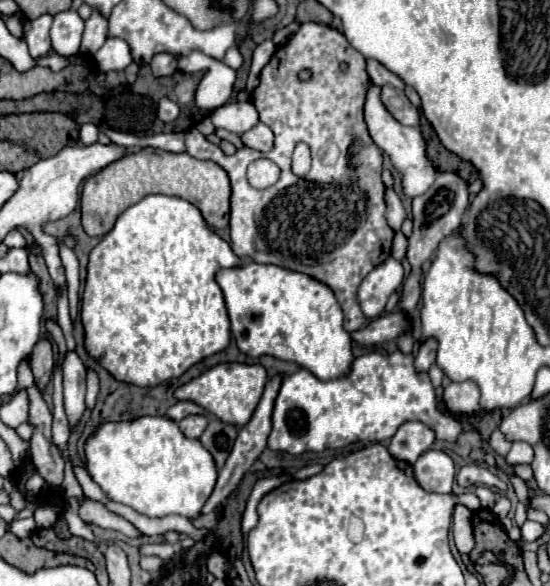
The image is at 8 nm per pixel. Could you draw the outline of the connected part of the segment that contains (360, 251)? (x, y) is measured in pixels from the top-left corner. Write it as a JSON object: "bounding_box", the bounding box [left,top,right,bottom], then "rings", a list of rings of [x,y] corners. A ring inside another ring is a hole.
{"bounding_box":[185,22,393,332],"rings":[[[305,22],[305,24],[301,24],[299,32],[297,32],[285,46],[279,46],[279,48],[277,48],[277,52],[273,54],[271,62],[263,68],[263,72],[261,72],[261,82],[259,82],[259,86],[255,88],[253,98],[251,98],[251,102],[257,106],[257,112],[259,112],[261,122],[265,122],[265,124],[273,130],[273,134],[275,134],[275,148],[273,148],[271,152],[265,152],[265,154],[263,154],[263,152],[257,152],[257,150],[237,150],[235,154],[227,156],[227,154],[221,152],[219,146],[215,146],[215,144],[211,144],[209,140],[205,140],[205,136],[203,136],[199,130],[191,128],[191,130],[185,132],[185,144],[187,144],[187,152],[189,152],[191,156],[195,156],[195,158],[199,158],[199,160],[215,160],[215,162],[231,176],[233,196],[231,196],[231,224],[229,224],[229,226],[231,226],[231,248],[233,248],[233,252],[235,252],[237,256],[241,256],[241,258],[243,258],[243,256],[245,256],[245,258],[251,258],[253,262],[285,266],[285,268],[289,268],[289,270],[297,270],[297,272],[309,274],[311,278],[315,278],[315,280],[327,284],[327,286],[333,290],[333,294],[337,296],[337,300],[339,300],[339,304],[341,304],[341,308],[343,308],[343,314],[345,314],[345,324],[343,324],[343,328],[345,328],[347,332],[355,332],[355,330],[359,330],[359,328],[367,322],[367,318],[363,316],[363,312],[361,312],[361,308],[359,308],[359,304],[357,304],[357,288],[359,288],[359,284],[363,282],[363,278],[365,278],[375,266],[379,266],[383,260],[387,260],[387,256],[391,254],[391,240],[393,240],[393,230],[389,228],[389,224],[387,224],[387,220],[385,220],[385,202],[383,202],[385,186],[383,186],[383,182],[381,182],[383,156],[381,156],[381,150],[373,144],[373,140],[371,140],[371,136],[369,136],[369,132],[367,132],[365,120],[363,120],[363,106],[365,106],[367,90],[369,90],[369,74],[367,74],[367,68],[365,68],[365,58],[347,42],[347,38],[345,38],[341,32],[337,32],[333,26],[325,26],[325,24],[317,24],[317,22]],[[341,62],[347,62],[347,70],[341,70]],[[303,68],[309,68],[309,70],[313,72],[311,80],[307,80],[307,82],[303,82],[303,80],[297,78],[299,70],[303,70]],[[297,142],[305,142],[305,144],[311,148],[311,158],[313,158],[311,170],[309,170],[303,178],[299,178],[299,176],[295,176],[295,174],[291,172],[291,154],[293,154],[293,146],[295,146]],[[263,156],[269,158],[269,160],[273,160],[273,162],[281,168],[281,178],[279,178],[279,182],[273,184],[271,188],[255,190],[255,188],[249,186],[249,182],[247,182],[247,178],[245,178],[245,170],[247,170],[251,158],[263,158]]]}

